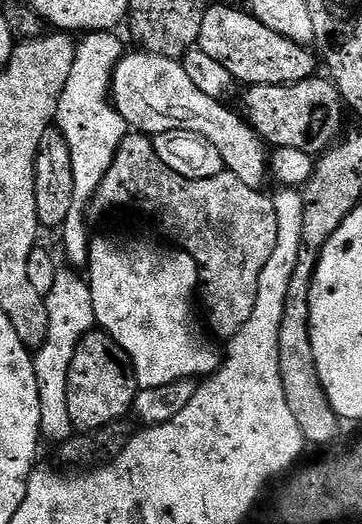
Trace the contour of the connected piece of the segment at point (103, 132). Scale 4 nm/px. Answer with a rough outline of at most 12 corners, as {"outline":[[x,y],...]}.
{"outline":[[112,31],[80,37],[55,126],[71,150],[73,209],[60,235],[89,263],[84,208],[131,131],[111,99],[127,52]]}

